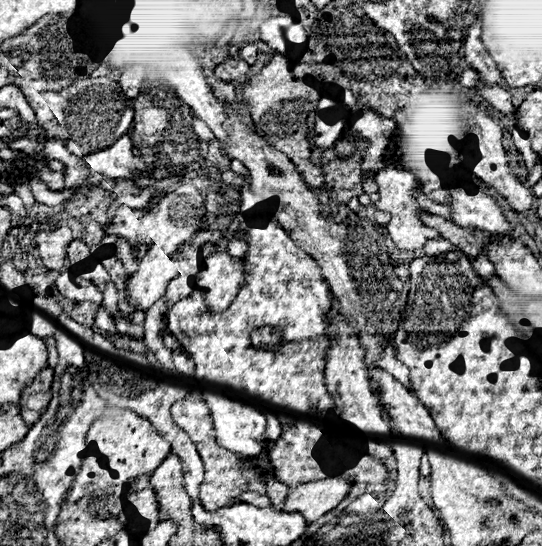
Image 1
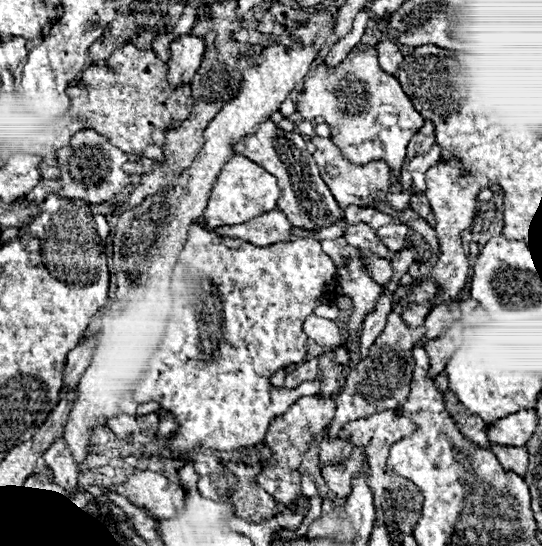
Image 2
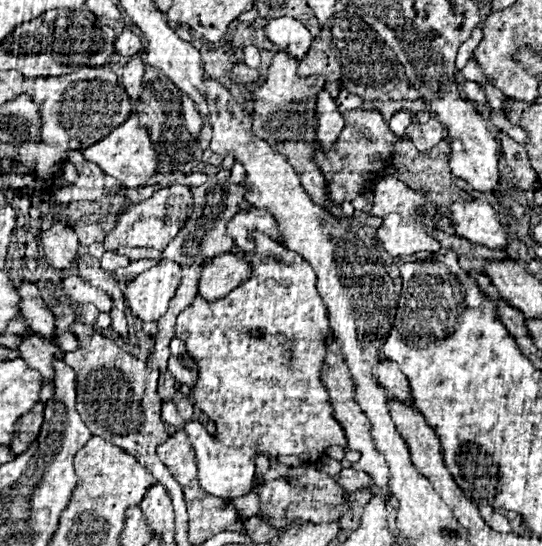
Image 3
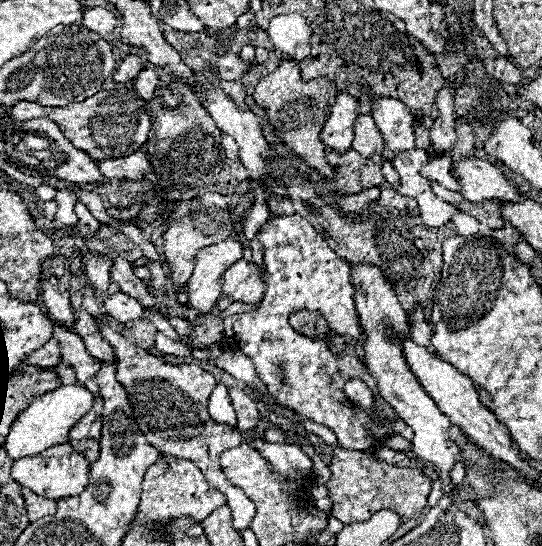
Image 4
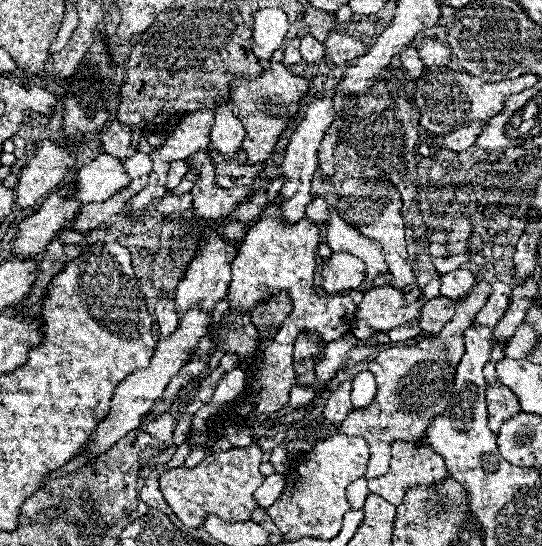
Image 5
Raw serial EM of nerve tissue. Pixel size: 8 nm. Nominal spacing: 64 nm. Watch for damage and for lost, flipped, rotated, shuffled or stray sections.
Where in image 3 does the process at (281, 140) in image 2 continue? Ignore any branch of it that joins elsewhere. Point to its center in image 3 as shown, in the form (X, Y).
(204, 235)

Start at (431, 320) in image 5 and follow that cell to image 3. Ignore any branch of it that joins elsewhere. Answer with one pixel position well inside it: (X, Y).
(88, 315)

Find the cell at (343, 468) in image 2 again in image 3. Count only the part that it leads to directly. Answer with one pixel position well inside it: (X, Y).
(135, 533)

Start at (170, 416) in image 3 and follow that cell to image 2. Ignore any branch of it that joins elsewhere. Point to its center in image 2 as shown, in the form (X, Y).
(238, 315)

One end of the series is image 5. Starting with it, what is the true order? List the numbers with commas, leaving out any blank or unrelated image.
5, 4, 1, 3, 2

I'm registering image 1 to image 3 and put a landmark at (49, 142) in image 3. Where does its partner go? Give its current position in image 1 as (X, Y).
(37, 137)

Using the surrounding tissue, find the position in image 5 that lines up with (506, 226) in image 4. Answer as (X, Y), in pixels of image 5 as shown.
(66, 233)

